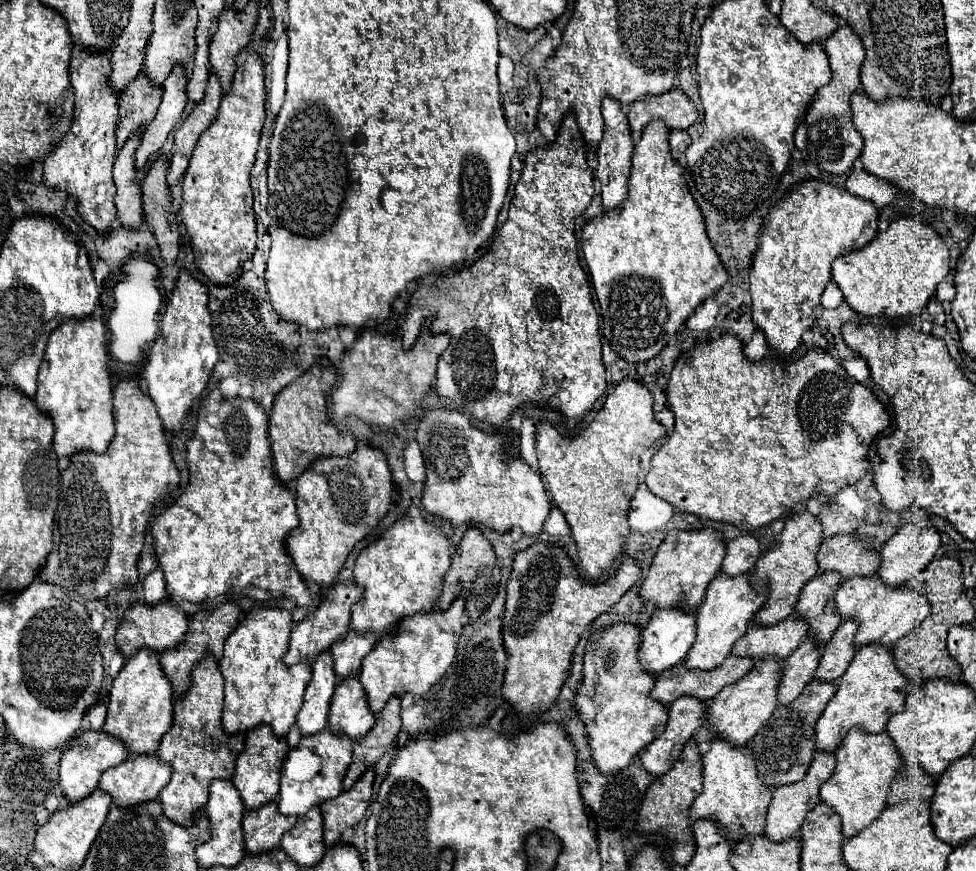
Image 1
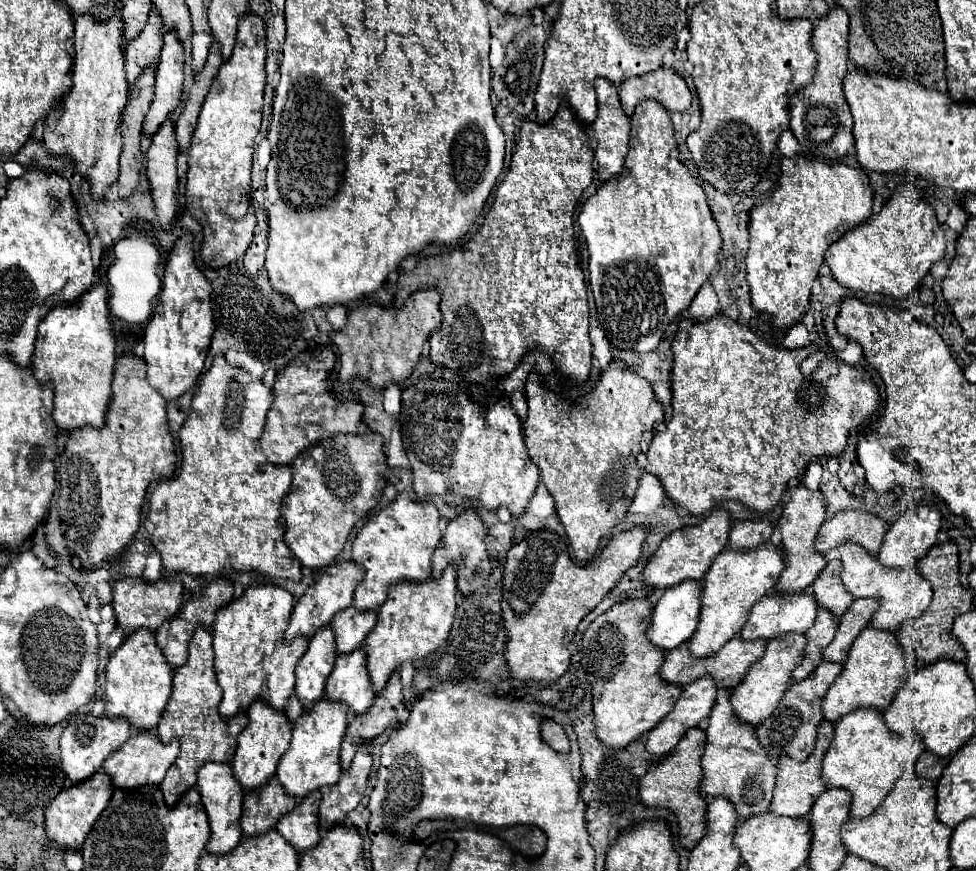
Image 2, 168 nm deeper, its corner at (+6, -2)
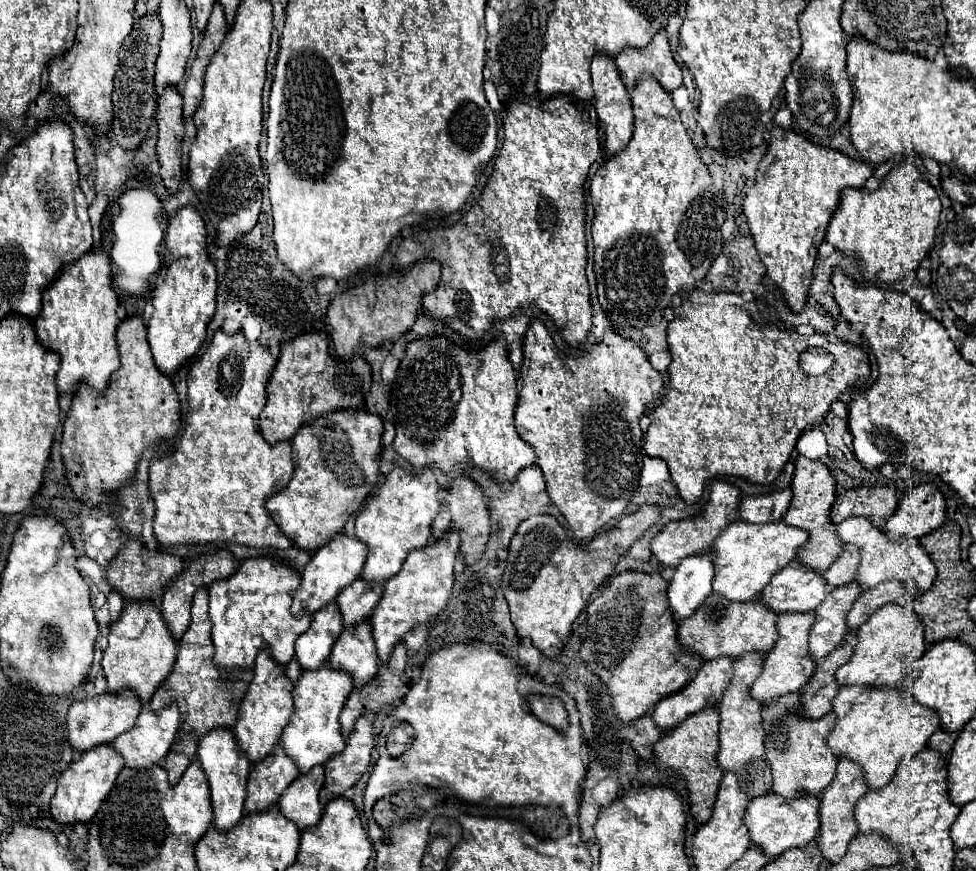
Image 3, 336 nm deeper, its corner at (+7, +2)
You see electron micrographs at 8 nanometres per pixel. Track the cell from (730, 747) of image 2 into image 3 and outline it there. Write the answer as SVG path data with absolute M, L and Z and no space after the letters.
M741 655L741 659L733 661L733 679L723 693L719 703L719 755L717 763L723 769L737 771L739 785L749 797L765 795L771 789L771 769L763 749L763 727L761 727L761 703L753 701L749 689L753 681L759 677L765 655Z

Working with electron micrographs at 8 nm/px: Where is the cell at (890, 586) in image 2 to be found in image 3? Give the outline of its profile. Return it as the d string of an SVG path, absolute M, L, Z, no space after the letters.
M849 517L843 519L843 523L837 523L837 535L843 543L855 543L861 549L861 567L857 571L857 581L863 589L871 589L883 581L897 579L901 583L917 583L919 593L927 591L935 579L935 563L927 555L927 551L921 547L919 537L907 535L899 541L889 541L887 535L883 535L885 529L877 529L877 525L869 517Z

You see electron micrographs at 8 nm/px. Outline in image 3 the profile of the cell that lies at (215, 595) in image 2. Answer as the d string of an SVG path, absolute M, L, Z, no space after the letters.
M217 549L215 553L205 553L205 555L199 555L197 559L193 559L191 563L187 563L187 567L181 571L181 575L177 575L177 579L173 583L169 583L169 587L165 587L165 593L163 593L163 601L161 601L161 611L163 611L163 617L173 633L173 637L179 641L183 637L183 633L187 631L189 627L189 609L191 609L191 601L193 601L193 593L199 589L199 587L209 587L213 581L217 579L227 579L235 573L235 559L233 555L227 551L227 549Z

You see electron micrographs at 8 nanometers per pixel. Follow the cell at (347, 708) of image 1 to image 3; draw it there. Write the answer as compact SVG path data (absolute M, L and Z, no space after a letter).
M361 623L357 631L343 629L337 643L333 645L329 661L335 669L349 671L357 687L367 685L377 675L379 667L371 623Z

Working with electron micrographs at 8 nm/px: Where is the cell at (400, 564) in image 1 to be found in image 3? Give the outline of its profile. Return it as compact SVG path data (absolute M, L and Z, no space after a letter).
M395 467L357 515L355 535L369 547L361 577L367 583L385 583L389 577L397 575L407 553L429 543L431 523L439 511L439 505L439 485L433 469L427 467L425 471L405 471L403 467Z

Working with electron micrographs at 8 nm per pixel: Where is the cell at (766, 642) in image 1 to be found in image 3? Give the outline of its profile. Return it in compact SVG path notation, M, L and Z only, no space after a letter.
M797 559L771 579L771 583L761 591L761 599L775 613L805 613L821 605L827 595L825 589L825 577L819 571L811 571Z

